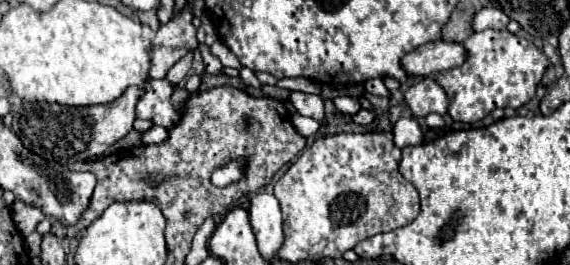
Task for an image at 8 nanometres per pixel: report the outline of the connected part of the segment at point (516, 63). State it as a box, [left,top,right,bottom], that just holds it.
[437,31,549,123]

